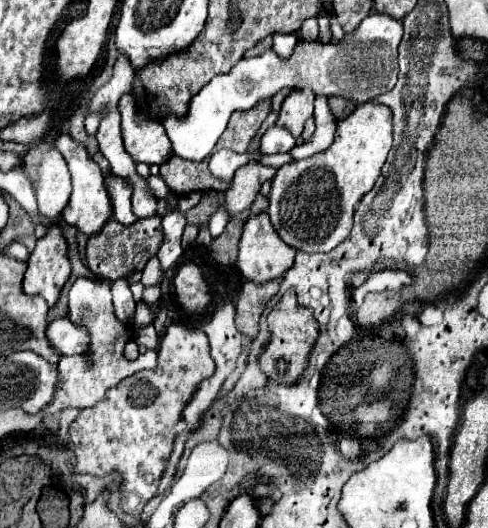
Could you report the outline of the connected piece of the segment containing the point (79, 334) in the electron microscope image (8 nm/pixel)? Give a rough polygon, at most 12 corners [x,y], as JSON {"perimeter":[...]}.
{"perimeter":[[68,317],[48,325],[48,341],[66,355],[88,349],[90,335]]}

